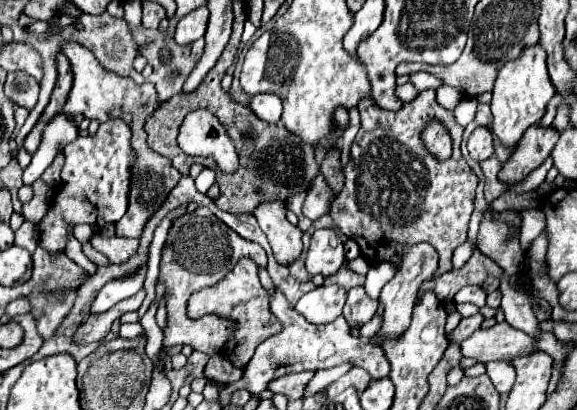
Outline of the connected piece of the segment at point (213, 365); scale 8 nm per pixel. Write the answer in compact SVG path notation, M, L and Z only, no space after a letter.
M213 356L213 358L209 358L203 374L209 380L219 380L219 382L231 384L243 376L243 370L235 368L229 360L225 360L225 356Z

